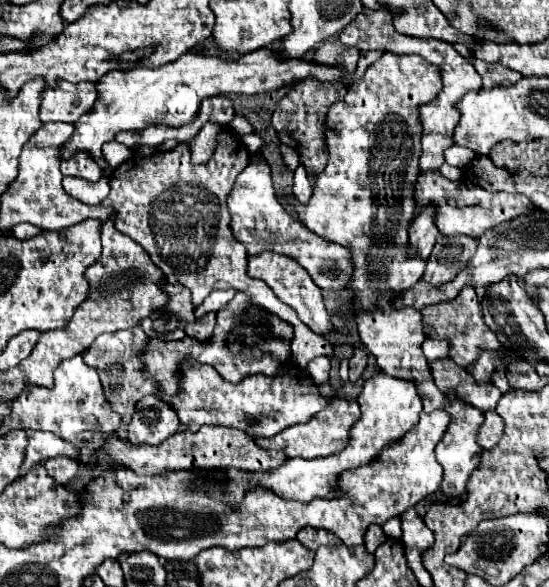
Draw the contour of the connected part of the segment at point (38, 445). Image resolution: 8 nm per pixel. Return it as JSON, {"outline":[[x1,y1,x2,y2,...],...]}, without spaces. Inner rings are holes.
{"outline":[[26,430,28,436,28,446,26,446,26,460,22,466,22,474,28,472,28,468,36,462,44,462,48,458,56,456,68,456,68,458,78,458,78,448,84,448,86,444,66,444,60,436,54,436,52,432,34,432]]}

